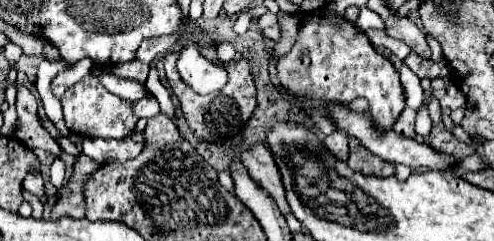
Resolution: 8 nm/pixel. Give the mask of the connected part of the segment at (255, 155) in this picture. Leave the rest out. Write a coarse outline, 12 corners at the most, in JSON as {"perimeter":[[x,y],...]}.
{"perimeter":[[264,144],[242,152],[252,178],[288,214],[280,172]]}

